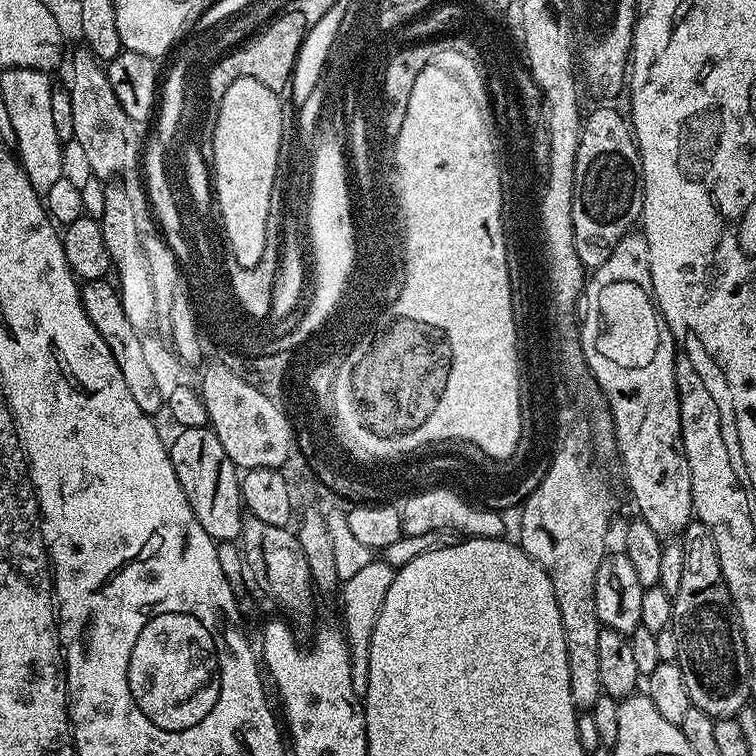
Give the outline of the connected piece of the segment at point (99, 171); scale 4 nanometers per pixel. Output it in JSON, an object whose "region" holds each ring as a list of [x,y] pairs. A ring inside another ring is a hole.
{"region":[[[87,46],[72,56],[72,82],[69,94],[73,103],[75,146],[80,147],[84,160],[93,177],[101,182],[123,182],[132,186],[136,180],[136,171],[142,168],[142,151],[140,152],[140,136],[137,125],[122,110],[114,89],[110,86],[110,78],[102,67],[102,61]]]}

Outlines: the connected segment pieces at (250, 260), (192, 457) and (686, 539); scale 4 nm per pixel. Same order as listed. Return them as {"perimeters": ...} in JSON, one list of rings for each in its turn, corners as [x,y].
{"perimeters":[[[[238,78],[230,82],[230,86],[221,96],[214,117],[216,125],[211,129],[214,132],[213,146],[215,160],[213,169],[216,170],[216,203],[222,206],[223,221],[228,221],[228,235],[236,245],[236,257],[243,264],[257,265],[260,256],[260,248],[269,240],[269,216],[271,214],[271,192],[275,188],[275,182],[282,165],[279,156],[279,148],[282,146],[283,114],[285,105],[280,105],[281,97],[262,82],[254,82],[254,78]]],[[[180,428],[177,436],[170,440],[168,453],[170,462],[174,466],[174,474],[178,474],[178,482],[182,485],[182,494],[186,494],[186,502],[190,502],[190,510],[194,510],[194,518],[198,518],[198,526],[210,534],[210,538],[217,542],[236,542],[240,538],[240,522],[246,509],[240,499],[240,478],[234,462],[222,450],[222,442],[218,442],[218,434],[206,428]]],[[[693,518],[686,527],[684,527],[682,533],[682,543],[684,545],[684,557],[686,563],[682,570],[682,582],[678,585],[678,594],[672,597],[672,626],[674,634],[678,638],[678,654],[676,655],[676,662],[678,667],[682,670],[682,678],[686,678],[686,690],[690,694],[692,699],[692,706],[698,710],[702,710],[706,715],[711,716],[717,720],[726,720],[734,718],[740,713],[743,708],[749,707],[750,700],[748,695],[754,692],[754,686],[750,682],[750,674],[748,673],[748,651],[744,645],[744,639],[742,638],[742,630],[740,629],[740,623],[738,622],[738,614],[736,613],[736,607],[732,601],[732,595],[730,590],[726,586],[726,578],[722,578],[722,566],[718,562],[718,550],[714,546],[714,538],[710,534],[710,530],[706,530],[706,526],[702,521]]]]}

